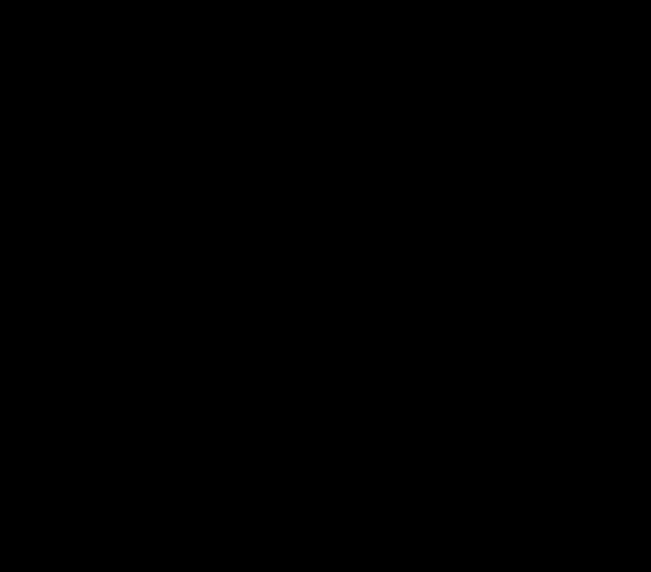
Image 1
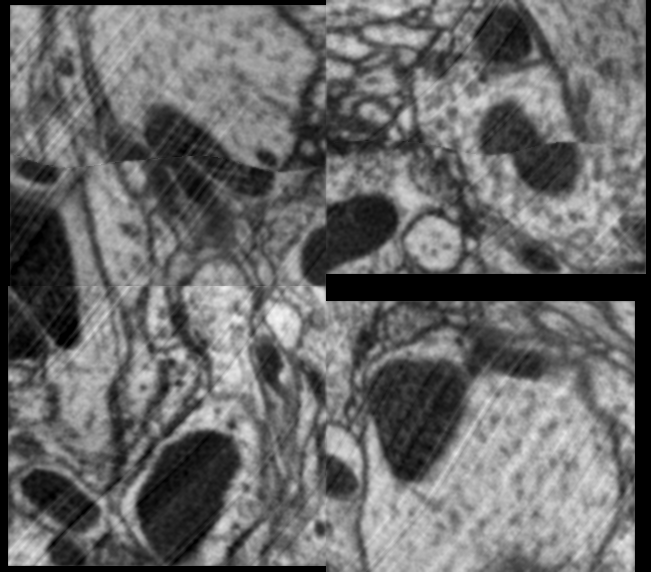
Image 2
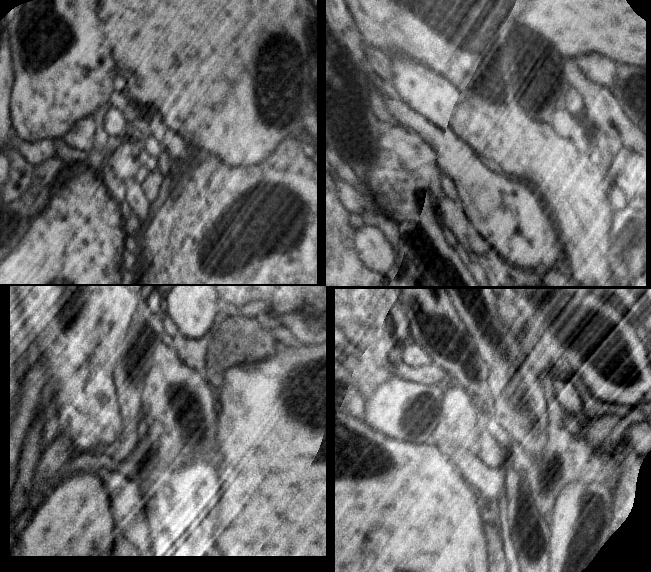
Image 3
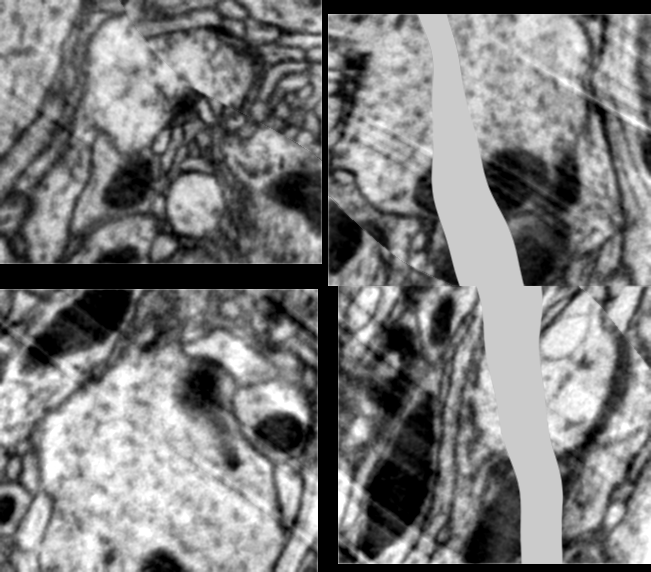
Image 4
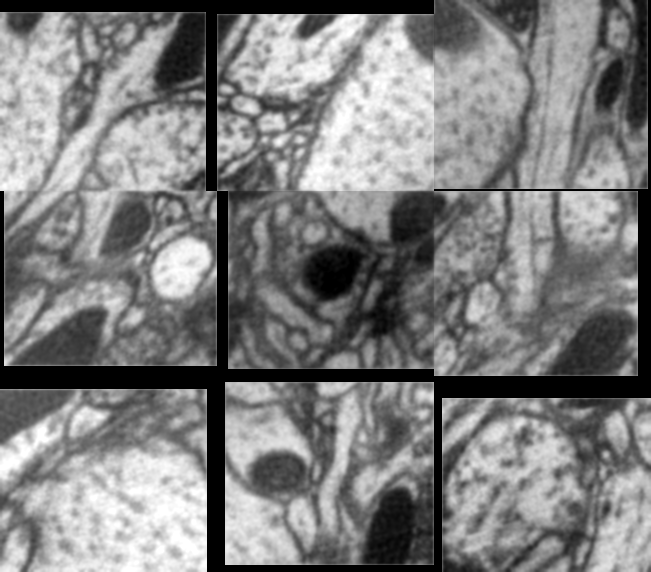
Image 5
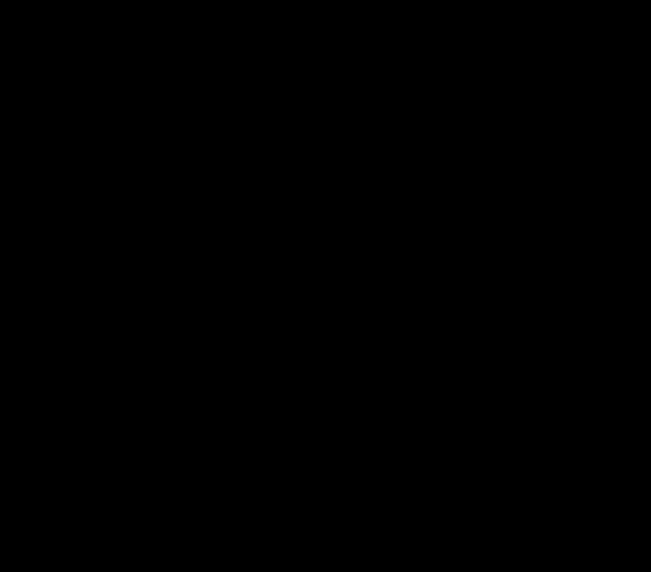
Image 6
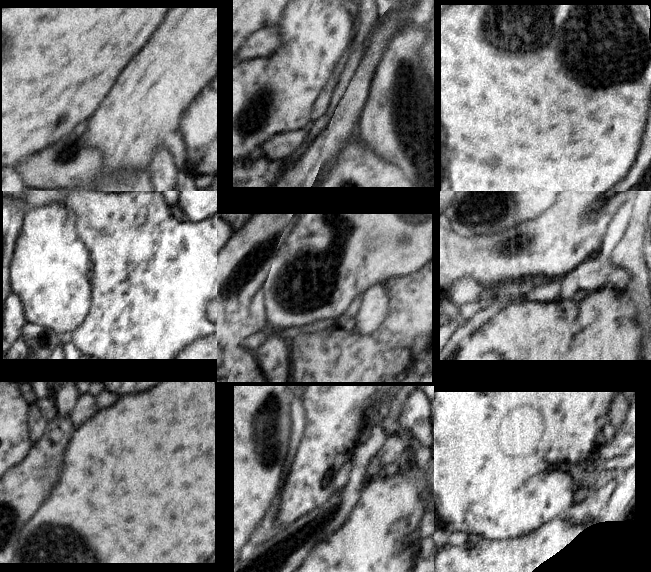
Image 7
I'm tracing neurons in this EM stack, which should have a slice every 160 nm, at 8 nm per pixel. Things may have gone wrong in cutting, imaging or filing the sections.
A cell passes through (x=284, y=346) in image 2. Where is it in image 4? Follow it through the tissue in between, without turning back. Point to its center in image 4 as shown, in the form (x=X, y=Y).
(x=361, y=309)

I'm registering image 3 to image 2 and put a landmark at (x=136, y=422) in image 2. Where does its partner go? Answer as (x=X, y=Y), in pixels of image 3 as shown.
(x=532, y=234)

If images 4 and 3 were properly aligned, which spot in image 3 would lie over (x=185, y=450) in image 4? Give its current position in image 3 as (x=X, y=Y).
(x=350, y=499)

